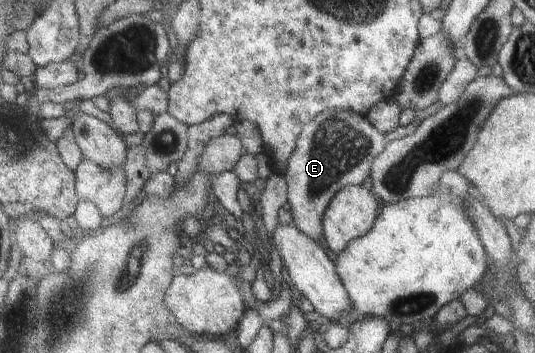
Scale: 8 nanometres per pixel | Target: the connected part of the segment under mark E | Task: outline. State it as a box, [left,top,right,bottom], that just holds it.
[285,110,392,244]

